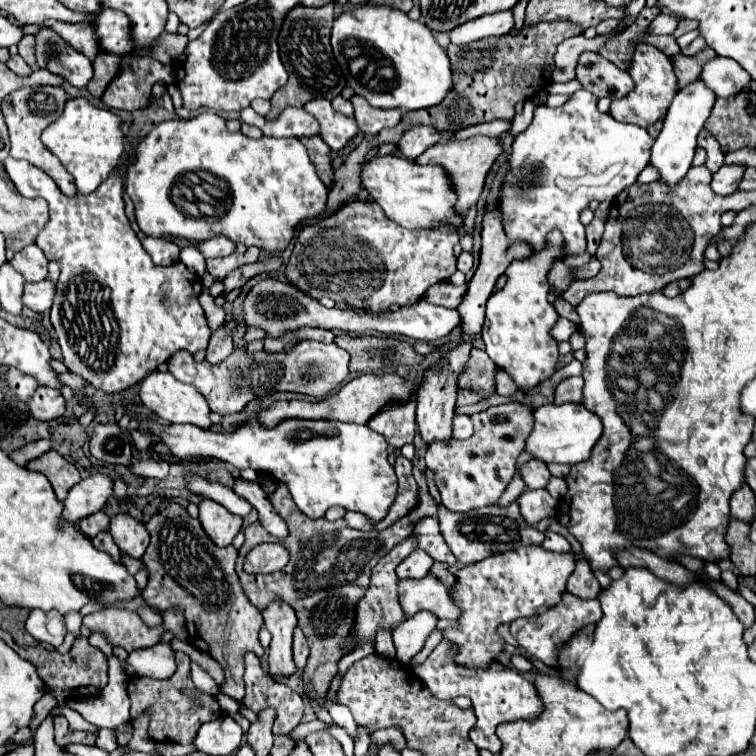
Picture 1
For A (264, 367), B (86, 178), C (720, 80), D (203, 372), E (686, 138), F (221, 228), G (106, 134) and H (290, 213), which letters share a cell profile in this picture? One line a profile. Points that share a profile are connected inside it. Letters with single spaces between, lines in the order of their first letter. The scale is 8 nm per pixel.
A D
B G
C
E
F H

